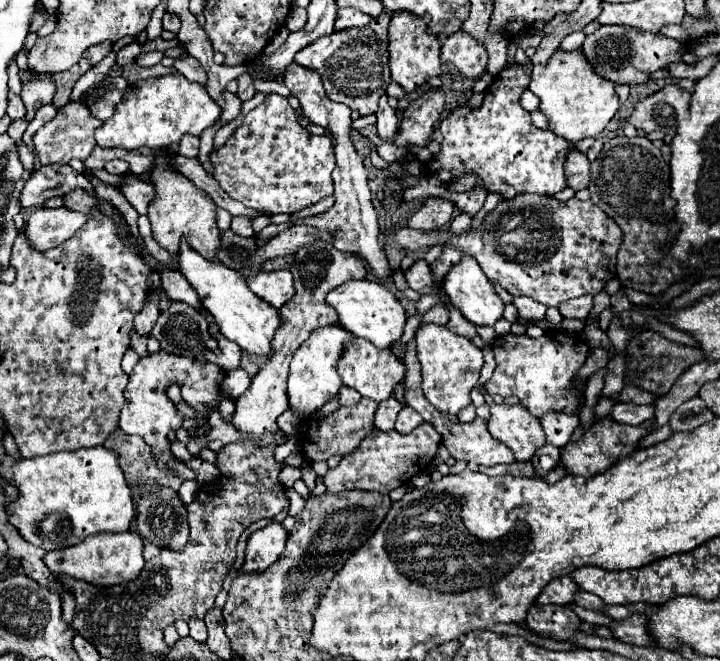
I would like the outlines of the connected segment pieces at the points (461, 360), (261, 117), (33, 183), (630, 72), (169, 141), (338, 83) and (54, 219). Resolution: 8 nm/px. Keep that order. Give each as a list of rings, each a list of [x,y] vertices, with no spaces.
[[[422,324],[416,330],[416,352],[422,366],[422,392],[436,406],[438,412],[458,414],[470,404],[470,390],[478,384],[480,370],[484,364],[482,350],[476,348],[468,338],[450,332],[446,326]]]
[[[266,94],[266,100],[244,116],[242,124],[234,130],[232,136],[228,136],[224,146],[210,152],[210,162],[214,166],[214,178],[232,200],[240,200],[244,206],[254,210],[260,208],[268,216],[282,212],[300,212],[334,192],[332,170],[336,166],[336,160],[332,138],[328,134],[314,136],[302,128],[298,112],[288,104],[288,98],[280,94]]]
[[[42,166],[38,172],[32,174],[32,178],[26,182],[24,190],[20,192],[20,206],[30,208],[30,206],[42,206],[44,200],[54,198],[54,196],[64,196],[70,190],[84,188],[94,196],[94,188],[88,182],[86,174],[78,174],[70,166]]]
[[[602,26],[586,38],[582,48],[588,62],[600,76],[612,80],[614,84],[630,86],[644,84],[652,72],[668,66],[670,62],[680,62],[684,54],[684,46],[678,44],[674,38],[668,38],[664,34],[640,32],[632,26]]]
[[[168,74],[168,76],[158,76],[158,78],[148,78],[148,80],[138,80],[128,86],[122,102],[116,106],[112,118],[104,120],[102,126],[96,130],[96,142],[102,148],[124,148],[124,150],[134,150],[134,148],[152,148],[152,150],[162,150],[162,148],[176,148],[182,134],[202,134],[204,128],[212,126],[220,118],[220,108],[218,104],[208,96],[206,88],[198,82],[188,82],[182,74]]]
[[[384,12],[364,28],[348,28],[332,32],[332,36],[324,36],[302,48],[294,56],[294,62],[304,68],[312,68],[314,72],[320,74],[326,96],[332,102],[342,102],[348,108],[358,110],[360,116],[374,114],[378,108],[378,98],[386,92],[390,84],[388,22],[390,14]]]
[[[38,208],[28,218],[24,234],[34,250],[44,252],[68,240],[84,224],[84,220],[86,220],[84,214],[72,212],[68,208],[56,208],[56,210]]]

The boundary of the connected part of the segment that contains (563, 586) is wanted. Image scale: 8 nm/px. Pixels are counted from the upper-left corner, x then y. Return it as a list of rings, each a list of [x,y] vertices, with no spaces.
[[[560,576],[560,578],[556,578],[544,586],[544,590],[540,592],[540,596],[536,598],[534,604],[566,606],[572,602],[572,596],[576,590],[578,590],[578,586],[572,582],[570,576]]]

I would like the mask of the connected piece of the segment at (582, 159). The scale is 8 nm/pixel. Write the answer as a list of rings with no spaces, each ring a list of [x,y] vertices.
[[[576,148],[568,152],[568,160],[564,162],[564,174],[568,176],[568,188],[572,190],[586,188],[588,178],[590,178],[590,162],[586,154],[578,152]]]

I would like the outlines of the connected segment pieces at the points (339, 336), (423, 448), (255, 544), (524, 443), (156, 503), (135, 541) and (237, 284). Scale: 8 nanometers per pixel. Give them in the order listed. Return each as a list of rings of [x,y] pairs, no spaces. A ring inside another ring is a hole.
[[[338,324],[334,326],[326,326],[326,328],[318,328],[310,334],[310,338],[296,350],[292,362],[290,362],[290,374],[288,374],[288,386],[286,386],[286,394],[288,394],[288,404],[290,410],[298,416],[298,418],[310,418],[314,412],[318,412],[330,398],[336,396],[336,392],[342,386],[342,380],[336,372],[336,364],[342,356],[344,344],[352,340],[352,334],[342,330]]]
[[[422,422],[408,436],[398,434],[394,430],[390,432],[374,430],[366,440],[362,440],[362,444],[352,454],[340,460],[338,468],[328,470],[328,474],[324,476],[324,486],[330,494],[342,490],[376,490],[380,494],[388,494],[390,490],[410,482],[410,478],[420,472],[418,468],[428,466],[432,462],[440,446],[440,440],[442,440],[440,434],[428,422]]]
[[[268,524],[266,528],[250,534],[246,546],[246,560],[240,568],[240,574],[264,572],[268,566],[272,566],[284,552],[286,536],[288,534],[282,524]]]
[[[492,404],[488,430],[496,440],[504,442],[520,462],[528,462],[534,452],[546,444],[540,420],[522,404]]]
[[[156,488],[156,492],[146,490],[146,494],[142,494],[138,500],[136,530],[148,542],[154,542],[160,548],[170,548],[180,552],[188,540],[188,520],[186,520],[186,506],[182,504],[178,492],[174,492],[172,488],[160,488],[160,490]]]
[[[130,530],[120,532],[120,536],[88,536],[88,540],[84,540],[84,544],[48,552],[44,556],[44,564],[48,564],[48,568],[56,574],[64,572],[64,574],[70,574],[88,584],[114,586],[114,584],[124,584],[124,582],[138,578],[138,574],[144,566],[142,548],[144,548],[142,538]]]
[[[186,240],[180,242],[178,250],[178,272],[190,282],[190,286],[196,290],[202,306],[216,318],[216,324],[220,326],[220,332],[236,342],[242,350],[258,356],[270,356],[272,354],[272,338],[276,328],[280,326],[280,314],[276,308],[268,306],[264,300],[260,300],[246,284],[246,278],[226,268],[218,260],[206,260],[196,250],[190,248]]]

